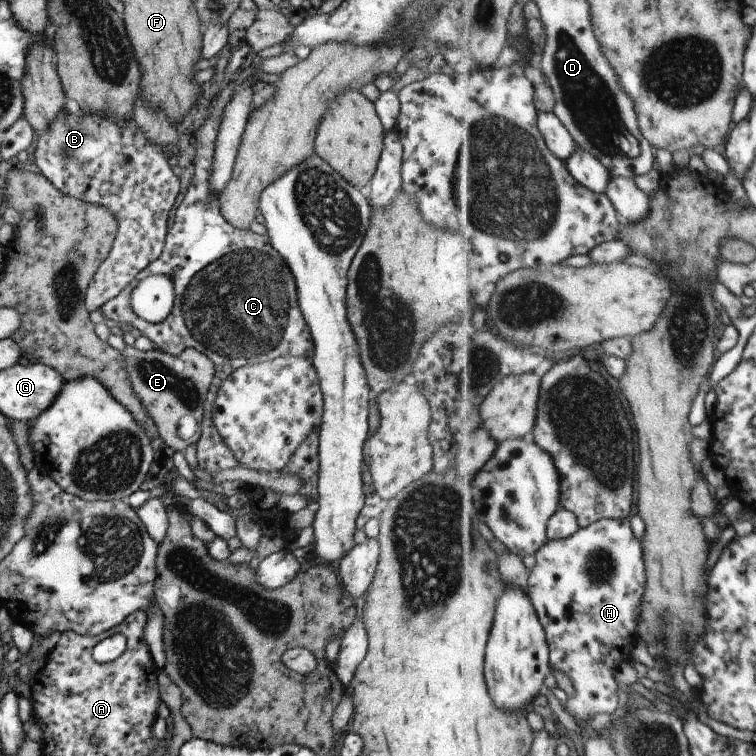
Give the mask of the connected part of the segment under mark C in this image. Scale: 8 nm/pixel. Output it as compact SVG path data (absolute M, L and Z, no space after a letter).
M209 114L202 124L195 131L195 142L193 158L192 178L184 184L183 199L175 210L173 225L165 236L163 250L161 254L147 264L141 270L139 277L147 274L163 274L173 282L173 292L175 300L169 316L165 316L163 322L159 324L149 324L133 314L129 308L129 296L132 286L137 286L134 281L131 285L125 285L121 292L104 302L101 306L101 314L107 319L108 324L118 324L126 322L130 324L134 334L141 334L155 344L156 349L171 356L177 356L185 348L195 348L197 352L207 356L213 363L213 380L207 391L207 396L203 402L203 416L197 428L197 442L195 442L196 466L207 473L215 473L225 468L235 468L237 460L225 447L221 436L211 422L211 406L215 400L216 391L221 382L234 369L259 361L269 361L285 356L312 356L313 341L305 319L301 316L301 311L297 308L297 295L295 290L295 280L291 276L291 271L281 256L271 248L266 234L257 234L250 229L239 230L231 226L219 212L218 196L213 196L209 190L209 172L211 172L211 160L213 160L213 150L215 150L215 138L219 130L219 114Z

